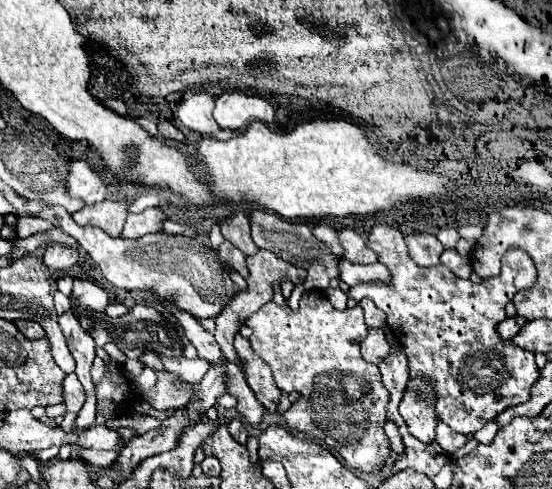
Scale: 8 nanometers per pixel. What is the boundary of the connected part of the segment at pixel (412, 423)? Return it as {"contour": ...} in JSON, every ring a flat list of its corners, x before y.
{"contour":[[408,381,400,401,400,415,416,439,422,443,432,443,438,423,438,417,434,417,432,385,426,385,426,381]]}

